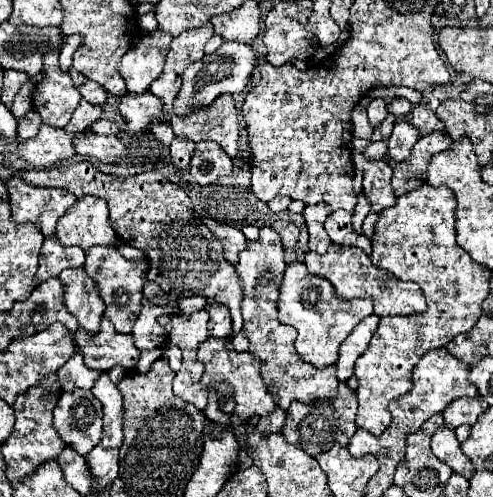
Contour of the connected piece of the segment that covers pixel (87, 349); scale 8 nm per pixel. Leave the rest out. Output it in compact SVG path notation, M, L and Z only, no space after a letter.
M102 317L96 335L90 335L86 329L78 327L74 341L84 357L84 365L90 369L110 371L116 365L134 369L138 363L140 351L136 351L132 335L116 333L114 325L106 317Z

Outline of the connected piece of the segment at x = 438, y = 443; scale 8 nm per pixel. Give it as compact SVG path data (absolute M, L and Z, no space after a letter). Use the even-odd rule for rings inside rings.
M440 427L434 435L432 435L432 453L448 463L452 467L454 473L470 479L474 475L474 465L472 461L462 453L460 449L460 443L454 435L454 429L448 429L448 427Z

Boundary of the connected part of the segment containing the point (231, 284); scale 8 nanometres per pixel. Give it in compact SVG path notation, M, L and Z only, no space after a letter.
M82 161L52 169L22 171L22 179L36 187L66 189L78 199L82 195L96 195L106 199L110 207L110 223L116 231L116 237L130 247L138 247L150 261L150 281L158 283L164 293L174 297L204 295L216 303L224 303L232 313L234 335L242 329L242 289L236 269L224 259L222 243L194 213L188 193L182 187L170 183L162 173L152 171L132 177L118 177L100 173L88 161Z

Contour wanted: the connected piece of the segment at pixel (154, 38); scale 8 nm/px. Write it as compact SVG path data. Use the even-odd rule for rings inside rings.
M164 31L143 32L132 39L118 65L118 73L126 81L130 93L144 93L162 73L170 41L172 35Z

